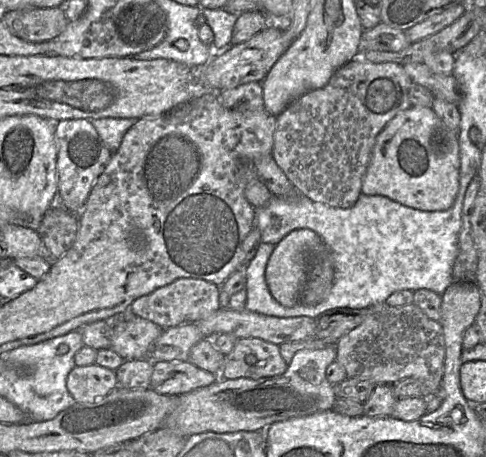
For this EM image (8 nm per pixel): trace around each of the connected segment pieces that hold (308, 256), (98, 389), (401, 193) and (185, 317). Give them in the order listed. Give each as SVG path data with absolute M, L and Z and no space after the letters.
M306 228L291 231L275 246L266 266L265 278L271 295L279 304L290 308L300 303L302 290L314 264L314 254L323 246L322 238Z
M94 362L85 366L75 365L67 376L66 386L77 403L94 403L118 387L118 381L115 370L105 368Z
M411 106L399 112L377 135L362 193L385 196L421 211L445 211L458 193L459 172L458 132L449 129L432 108Z
M178 278L170 284L159 287L153 292L135 299L131 303L128 312L148 319L163 329L167 329L184 323L196 323L206 319L222 308L219 295L219 287L211 282L196 278Z

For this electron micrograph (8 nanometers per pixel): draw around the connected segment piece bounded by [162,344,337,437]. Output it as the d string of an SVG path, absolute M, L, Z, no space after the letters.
M336 345L298 351L284 374L269 378L219 378L204 387L176 395L177 405L163 427L188 437L203 432L258 431L274 422L330 411L337 399L326 379L327 367L336 360Z

